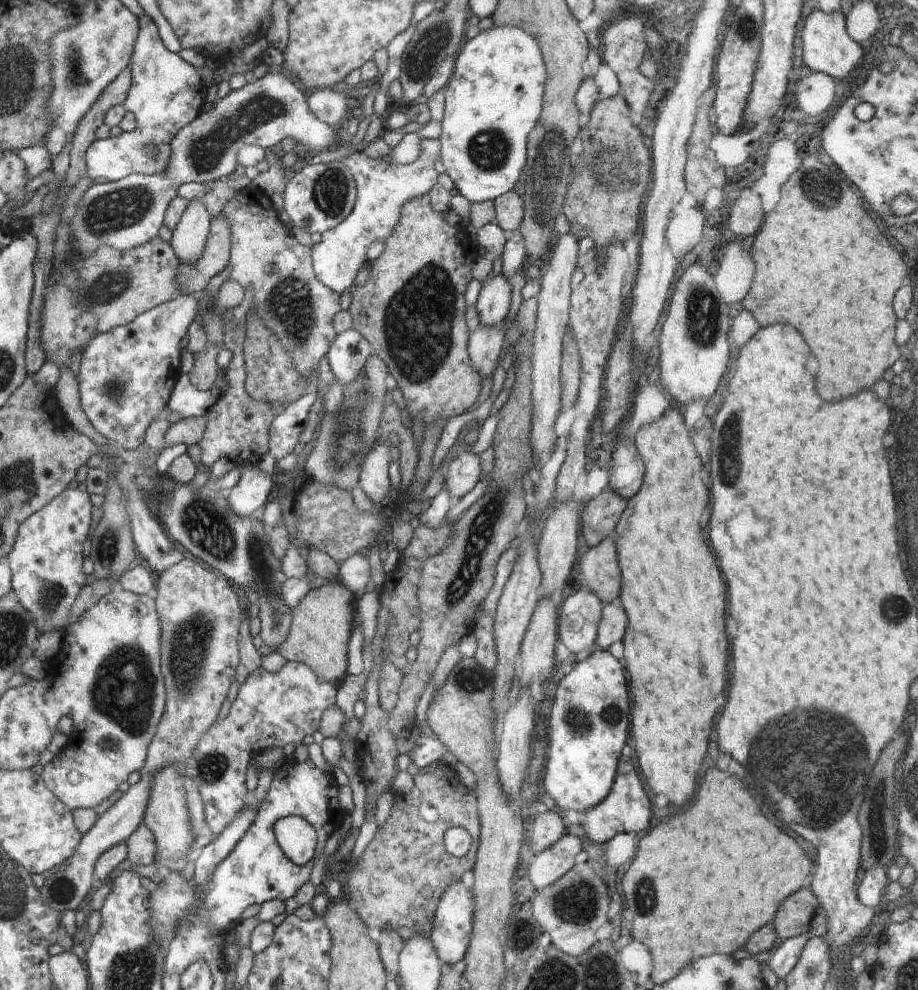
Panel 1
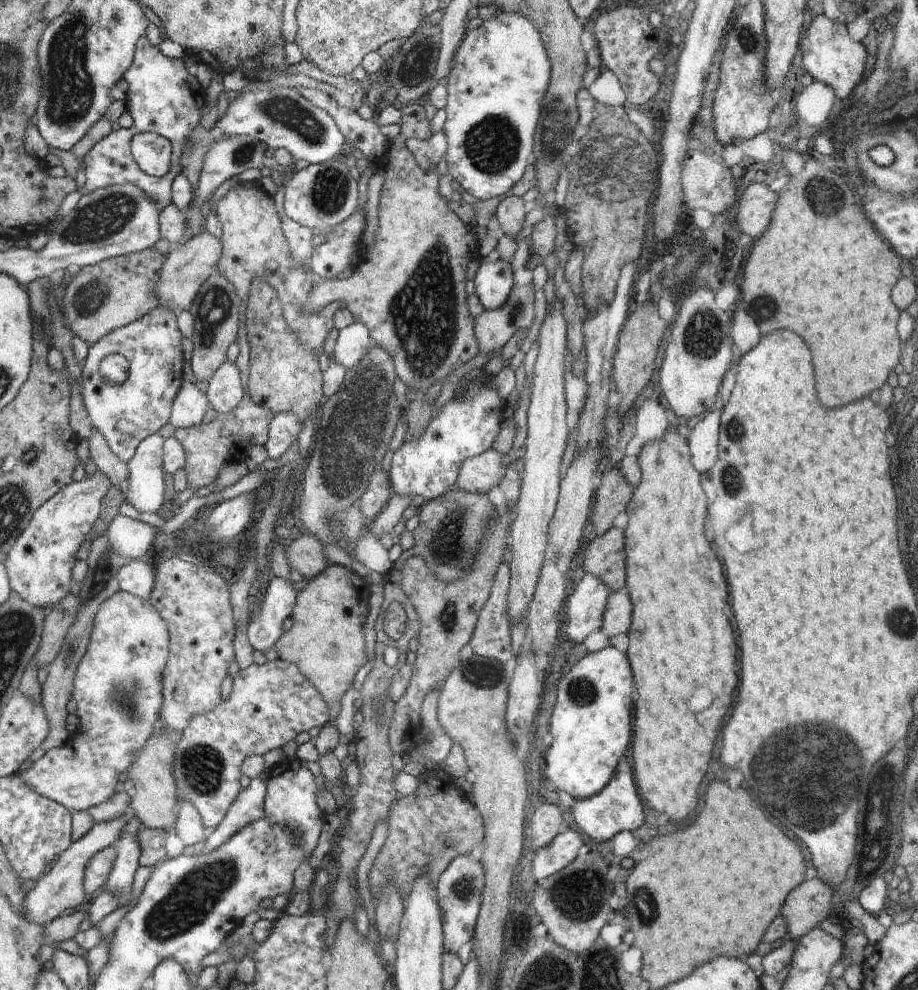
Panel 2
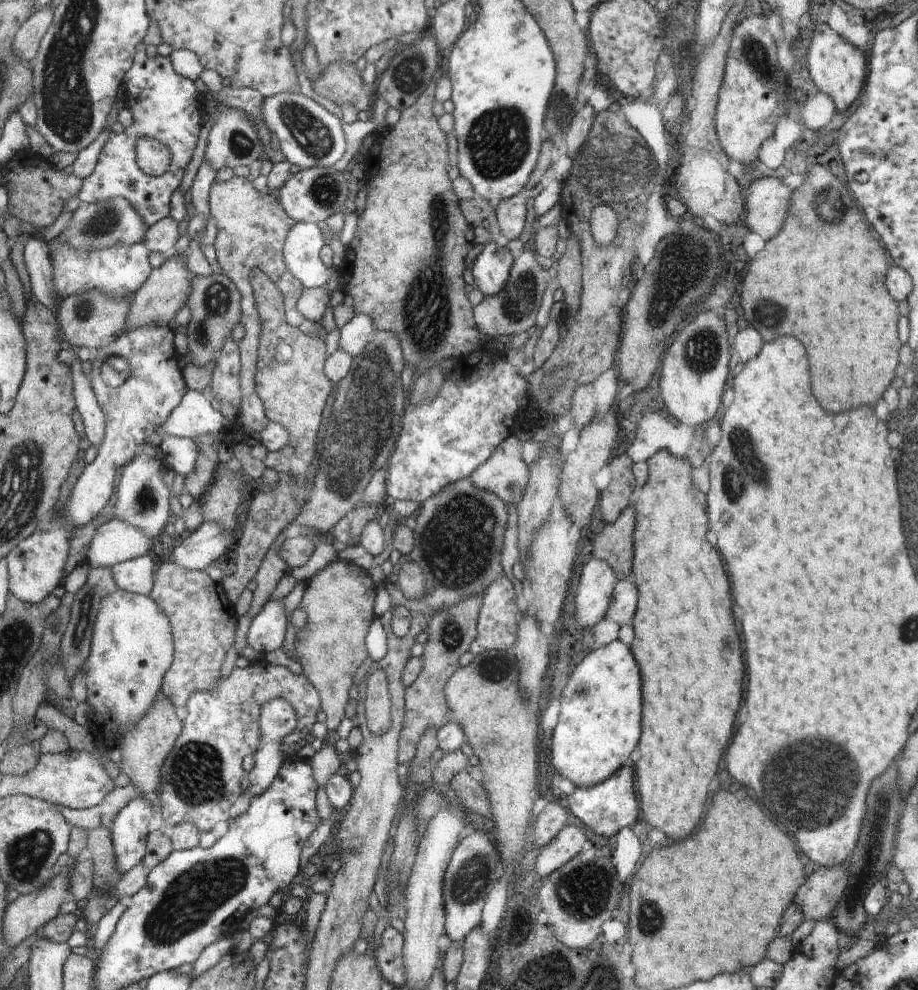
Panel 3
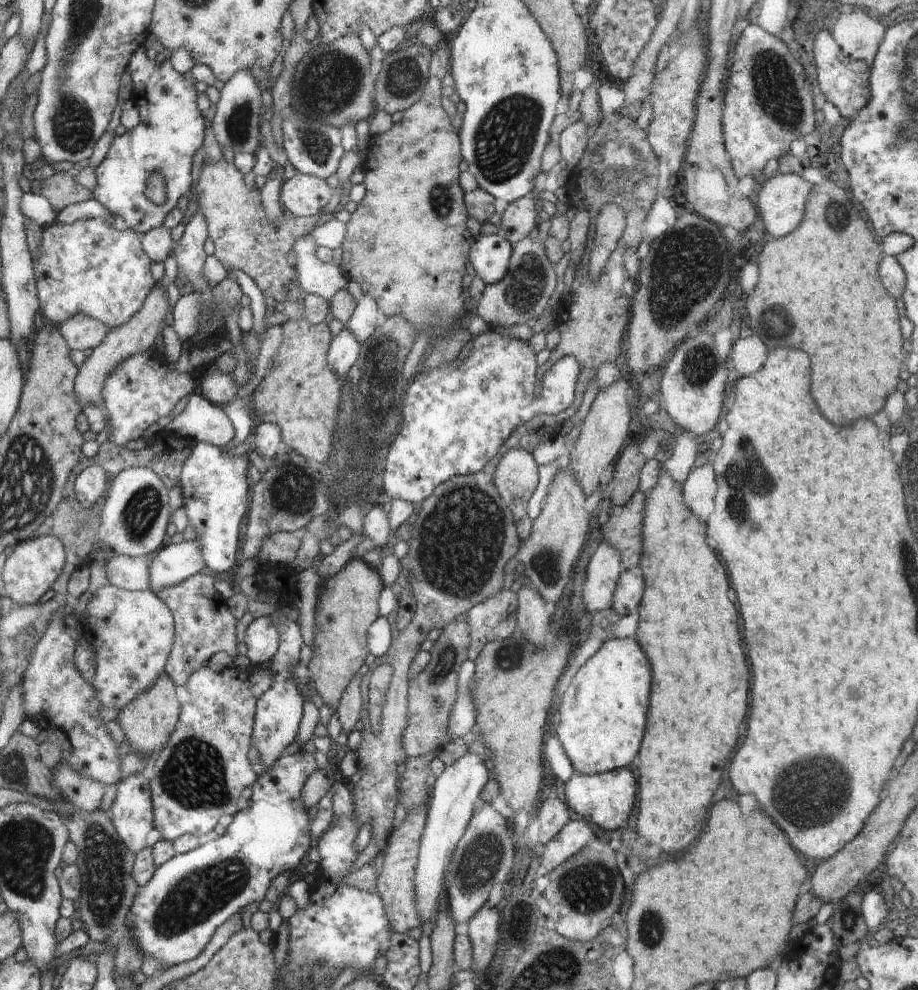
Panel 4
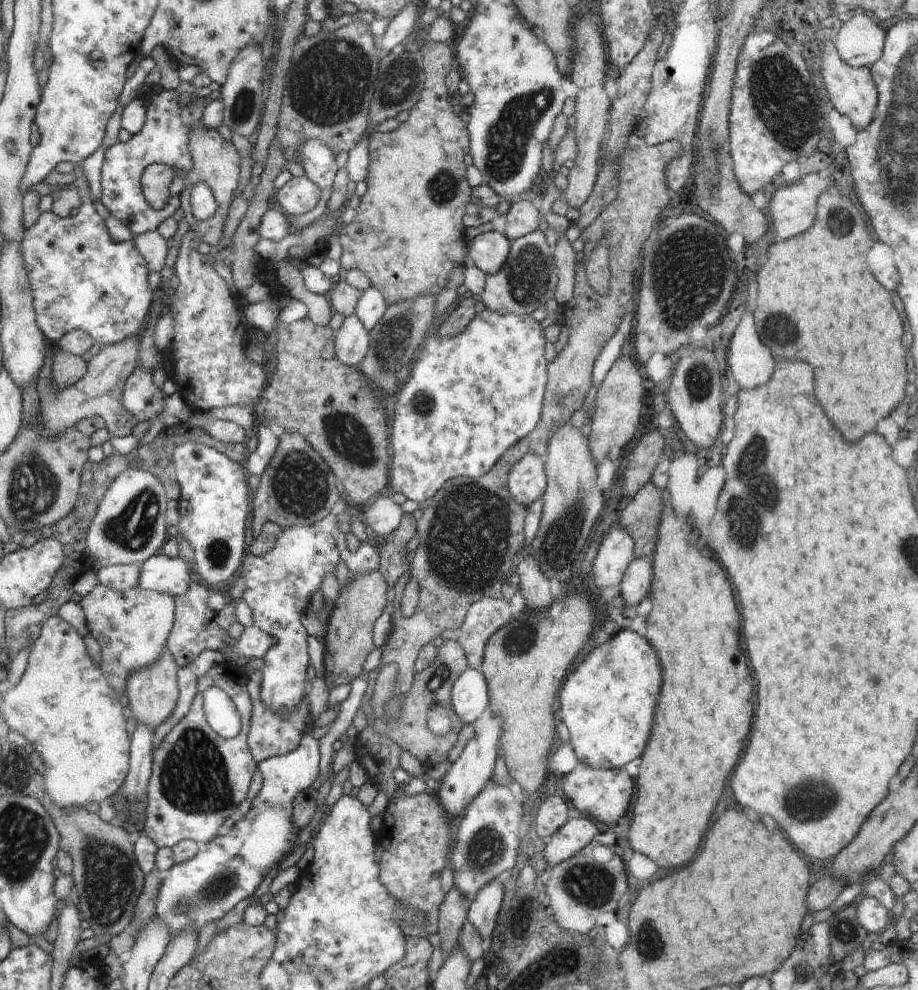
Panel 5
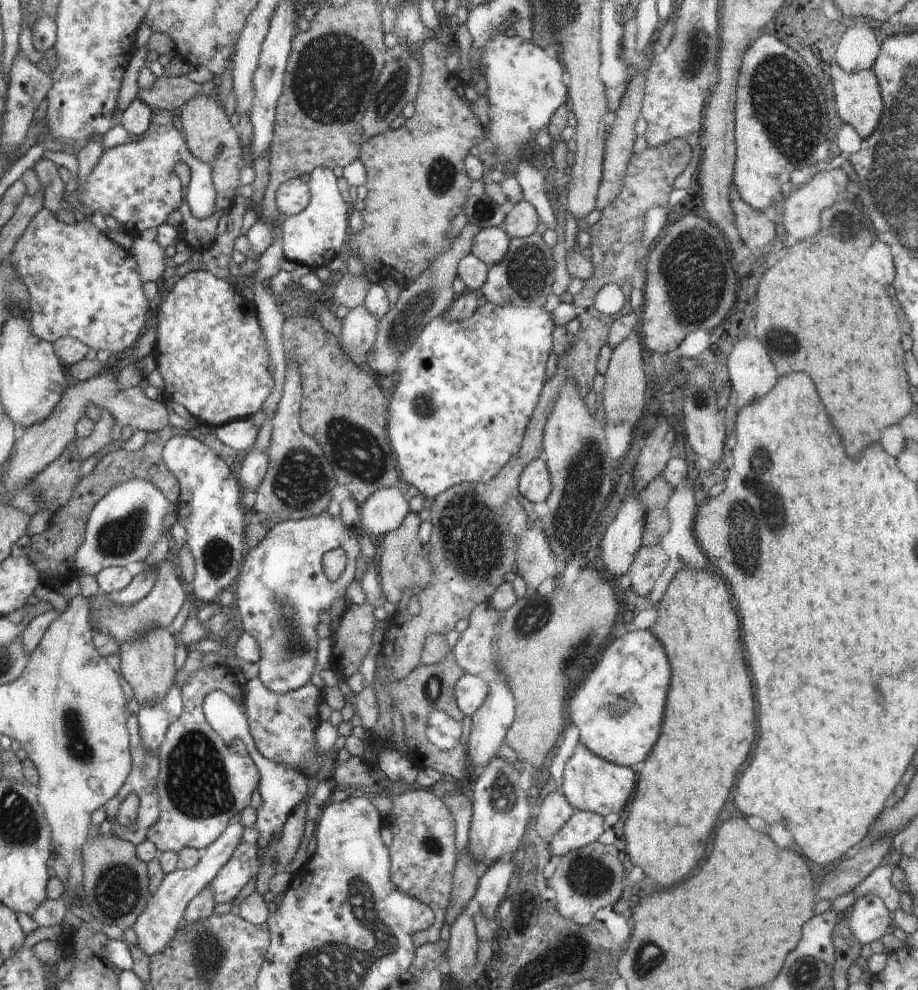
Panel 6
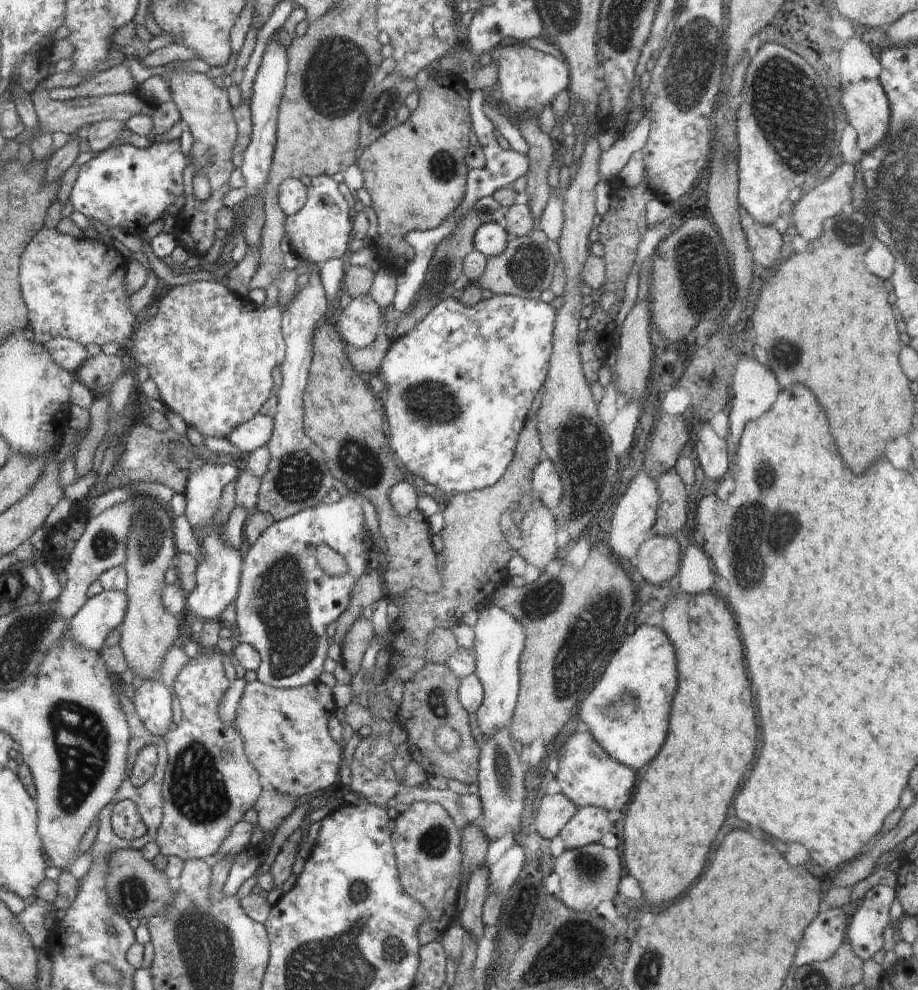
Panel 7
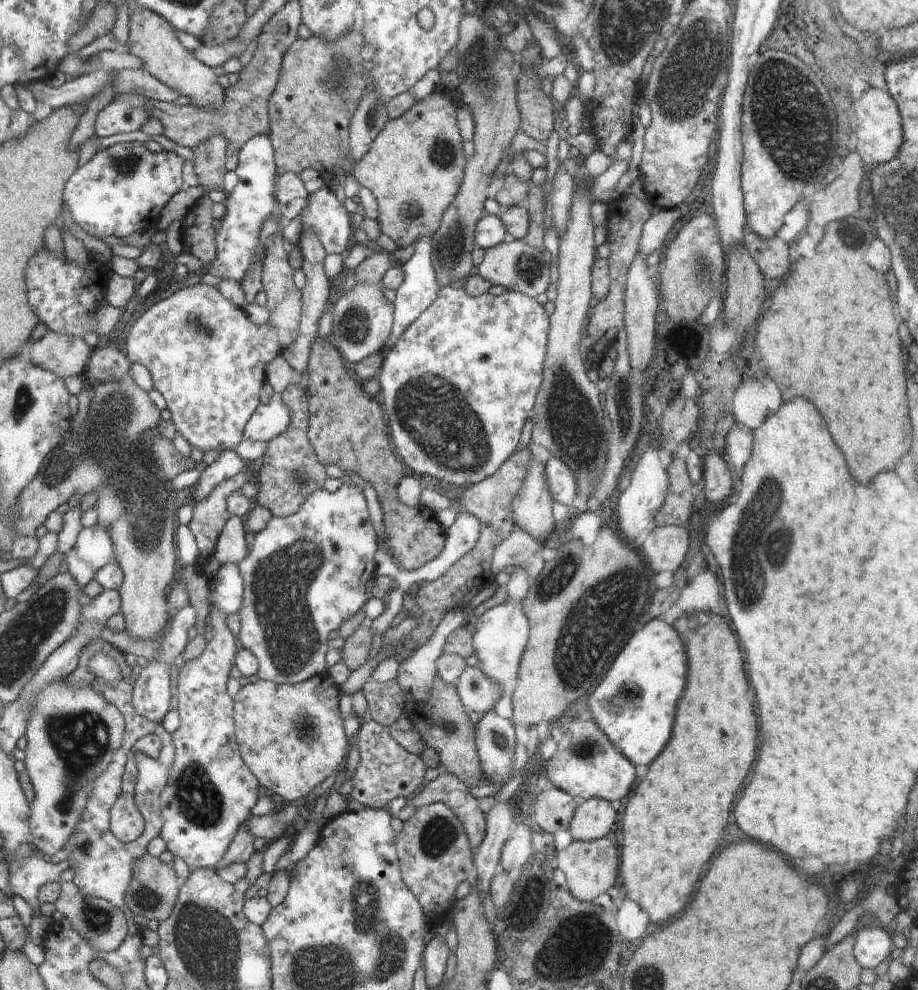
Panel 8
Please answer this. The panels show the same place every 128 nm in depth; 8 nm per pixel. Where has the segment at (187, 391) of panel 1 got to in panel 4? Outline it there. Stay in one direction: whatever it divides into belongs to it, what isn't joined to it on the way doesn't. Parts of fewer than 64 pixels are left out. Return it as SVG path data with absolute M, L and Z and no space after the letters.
M196 393L191 394L181 413L171 421L166 419L164 422L164 430L184 436L188 442L204 441L217 447L228 445L235 434L235 428L226 413Z

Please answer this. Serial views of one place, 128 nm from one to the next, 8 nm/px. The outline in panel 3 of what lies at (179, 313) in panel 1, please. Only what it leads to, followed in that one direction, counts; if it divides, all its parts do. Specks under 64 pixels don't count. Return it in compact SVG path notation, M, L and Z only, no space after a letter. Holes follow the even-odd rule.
M146 324L146 326L134 328L130 332L128 330L122 331L110 344L93 351L90 360L89 379L94 396L96 396L105 418L105 433L102 444L98 447L96 458L83 468L82 474L77 478L66 507L60 511L54 509L46 522L40 522L30 536L22 540L16 548L13 548L7 554L9 590L16 598L26 603L38 604L46 597L50 597L52 591L62 585L70 550L70 530L74 526L86 526L94 520L94 517L100 515L100 511L108 504L108 500L114 492L114 476L118 464L129 463L140 451L144 440L155 432L157 426L164 426L170 413L180 404L187 388L183 372L179 366L182 356L175 350L174 337L175 330L170 324ZM110 356L122 356L130 364L130 377L117 388L110 388L110 386L104 384L100 377L100 367L105 359L110 358Z

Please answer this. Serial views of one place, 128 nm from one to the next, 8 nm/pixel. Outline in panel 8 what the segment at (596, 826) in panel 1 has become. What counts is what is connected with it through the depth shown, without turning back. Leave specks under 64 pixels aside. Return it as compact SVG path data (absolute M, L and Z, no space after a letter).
M575 717L566 726L566 732L558 744L554 745L551 759L548 761L547 777L556 788L585 800L622 800L632 790L636 780L635 766L614 748L610 738L594 724L594 720L581 720Z

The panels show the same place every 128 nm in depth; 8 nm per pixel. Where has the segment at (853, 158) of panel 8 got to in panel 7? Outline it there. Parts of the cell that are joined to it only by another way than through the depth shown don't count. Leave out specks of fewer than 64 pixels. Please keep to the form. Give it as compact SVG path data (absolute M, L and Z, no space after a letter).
M842 164L820 186L808 192L790 213L791 226L799 236L812 242L822 236L824 220L842 212L842 206L852 202L852 184L856 180L856 166Z

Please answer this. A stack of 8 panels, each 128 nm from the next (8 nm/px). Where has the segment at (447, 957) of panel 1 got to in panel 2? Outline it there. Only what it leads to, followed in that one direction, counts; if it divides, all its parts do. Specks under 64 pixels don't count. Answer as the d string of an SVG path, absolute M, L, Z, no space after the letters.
M470 855L456 856L440 875L436 884L436 894L438 894L438 908L442 917L443 943L446 952L458 954L458 950L474 937L482 904L482 888L484 888L484 868L479 860L474 860Z

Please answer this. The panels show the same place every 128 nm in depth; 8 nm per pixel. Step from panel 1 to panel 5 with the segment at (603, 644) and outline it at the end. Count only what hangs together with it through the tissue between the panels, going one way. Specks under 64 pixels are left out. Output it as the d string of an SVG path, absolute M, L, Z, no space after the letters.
M633 558L620 585L620 597L626 604L637 606L646 598L652 586L651 558Z

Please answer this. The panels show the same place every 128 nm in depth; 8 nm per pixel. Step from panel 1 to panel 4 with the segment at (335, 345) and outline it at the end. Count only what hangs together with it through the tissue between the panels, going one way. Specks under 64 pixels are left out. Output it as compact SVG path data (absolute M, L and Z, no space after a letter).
M362 296L345 327L356 336L354 340L364 344L383 320L384 316L376 306L376 300L372 296Z

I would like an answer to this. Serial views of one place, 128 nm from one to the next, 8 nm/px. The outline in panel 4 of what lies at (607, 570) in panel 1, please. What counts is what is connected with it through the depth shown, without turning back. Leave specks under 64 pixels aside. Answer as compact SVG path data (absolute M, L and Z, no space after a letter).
M638 489L622 507L621 513L611 515L604 524L604 544L620 551L624 571L637 571L642 556L642 522L647 493Z

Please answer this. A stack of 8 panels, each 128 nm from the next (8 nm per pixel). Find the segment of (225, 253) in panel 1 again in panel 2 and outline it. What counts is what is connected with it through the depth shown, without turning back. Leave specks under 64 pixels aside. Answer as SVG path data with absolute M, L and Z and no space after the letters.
M208 231L187 238L177 250L166 254L166 262L159 272L158 284L154 286L154 294L158 296L160 305L174 310L174 313L190 308L204 281L212 276L213 267L218 266L220 256L222 256L220 239Z

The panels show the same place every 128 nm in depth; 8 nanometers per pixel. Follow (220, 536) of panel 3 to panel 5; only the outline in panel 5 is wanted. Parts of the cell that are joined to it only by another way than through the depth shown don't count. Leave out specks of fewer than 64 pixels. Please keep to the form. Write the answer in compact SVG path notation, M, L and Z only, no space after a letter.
M153 555L139 566L138 589L169 593L174 597L188 591L194 574L192 567L180 557Z

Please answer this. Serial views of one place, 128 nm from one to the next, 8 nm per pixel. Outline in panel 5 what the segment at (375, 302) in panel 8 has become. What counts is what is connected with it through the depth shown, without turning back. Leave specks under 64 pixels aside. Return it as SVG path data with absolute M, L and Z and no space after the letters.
M356 315L345 318L335 332L335 351L338 360L346 366L358 367L368 352L370 333Z

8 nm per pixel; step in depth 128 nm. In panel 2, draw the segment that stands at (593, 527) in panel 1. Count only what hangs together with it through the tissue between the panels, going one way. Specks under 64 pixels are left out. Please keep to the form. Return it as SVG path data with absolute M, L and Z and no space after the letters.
M609 467L601 478L598 492L594 494L589 516L597 538L613 527L614 518L626 510L632 495L633 488L619 467Z

